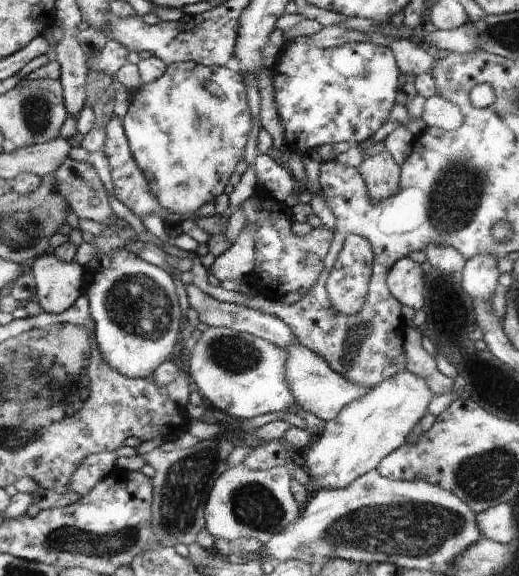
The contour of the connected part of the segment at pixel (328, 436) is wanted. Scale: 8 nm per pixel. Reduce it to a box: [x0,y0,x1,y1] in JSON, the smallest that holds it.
[304,369,432,490]

